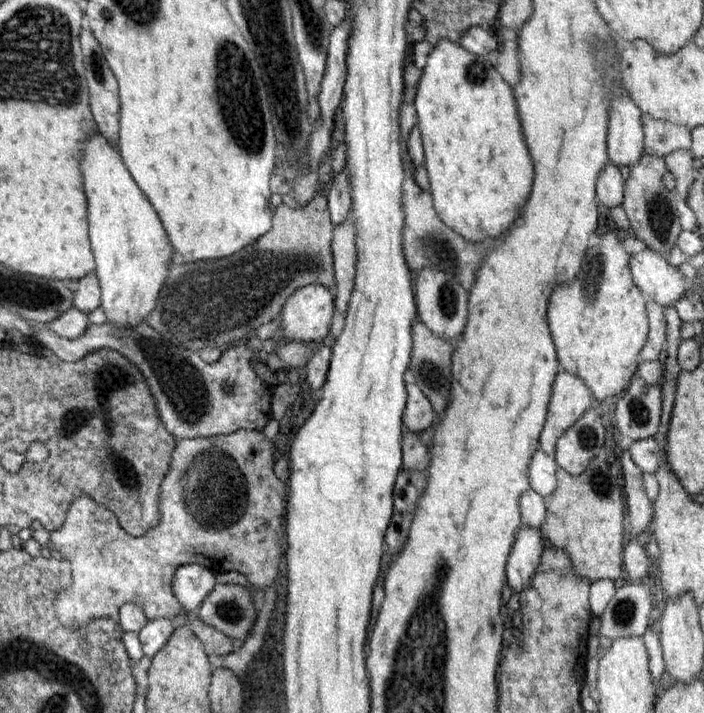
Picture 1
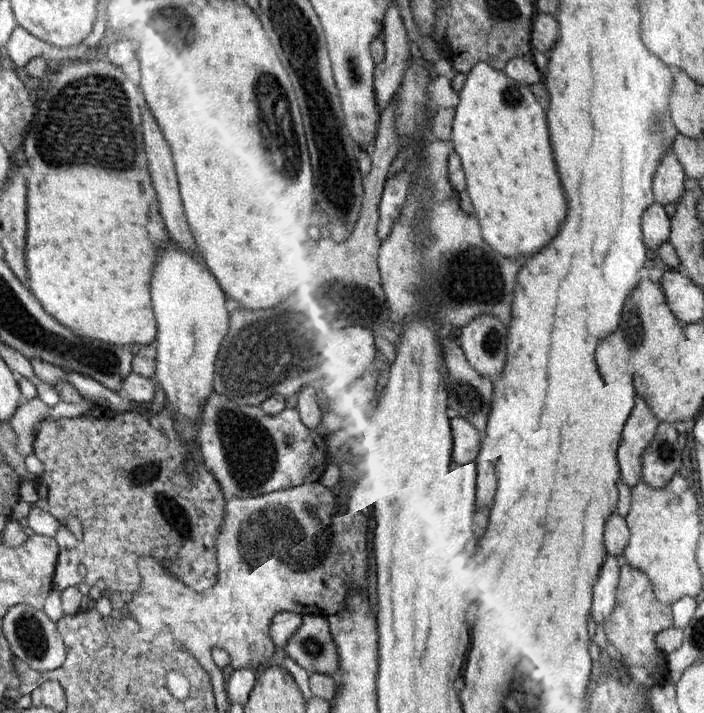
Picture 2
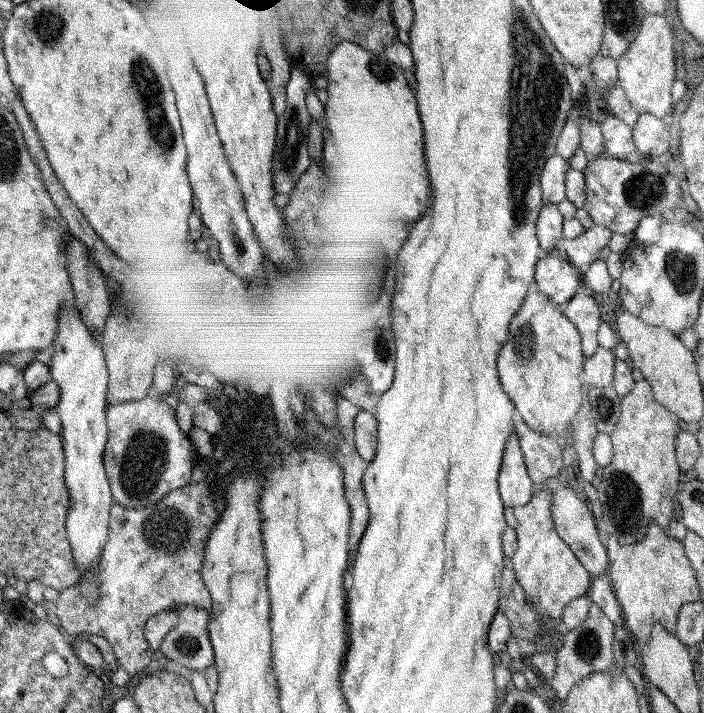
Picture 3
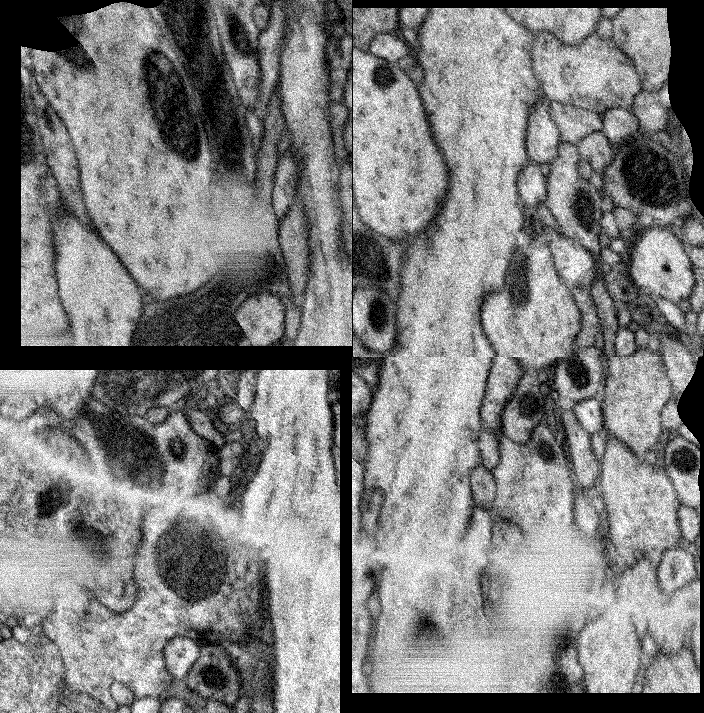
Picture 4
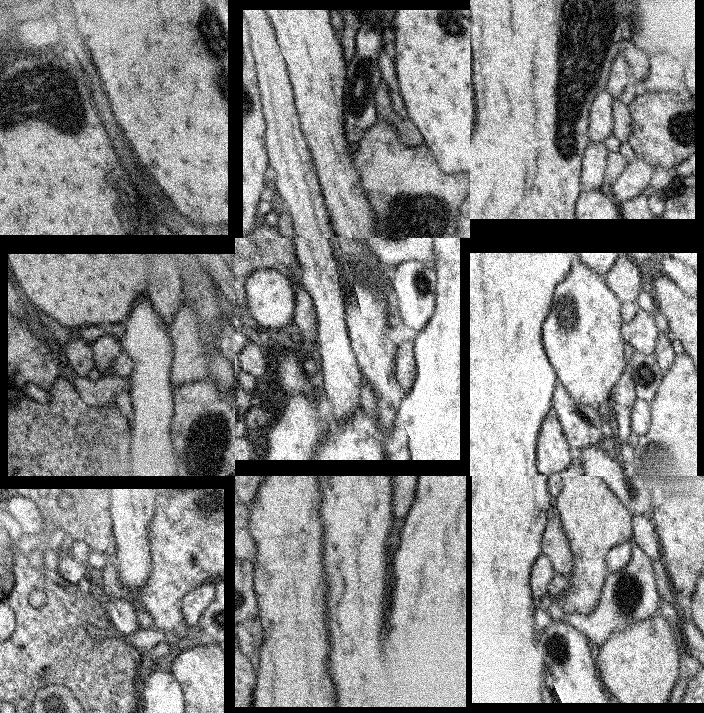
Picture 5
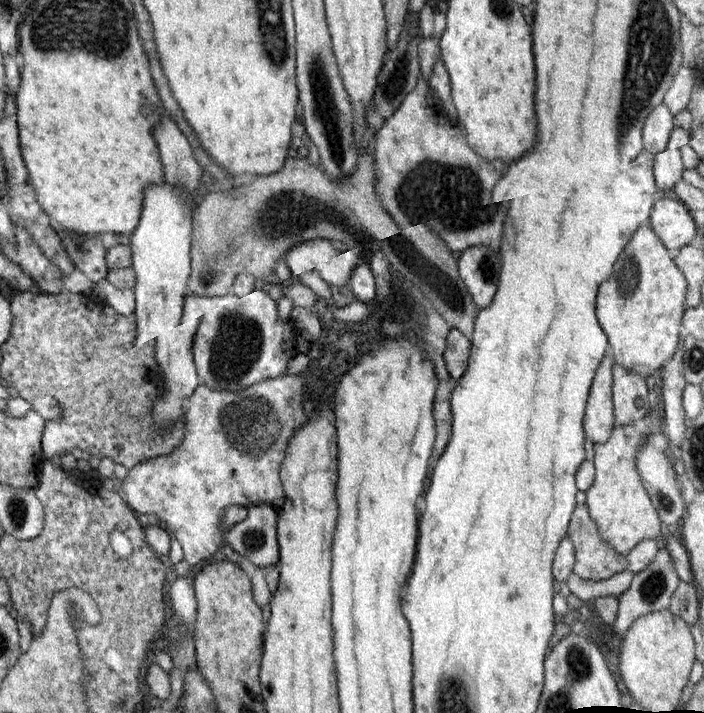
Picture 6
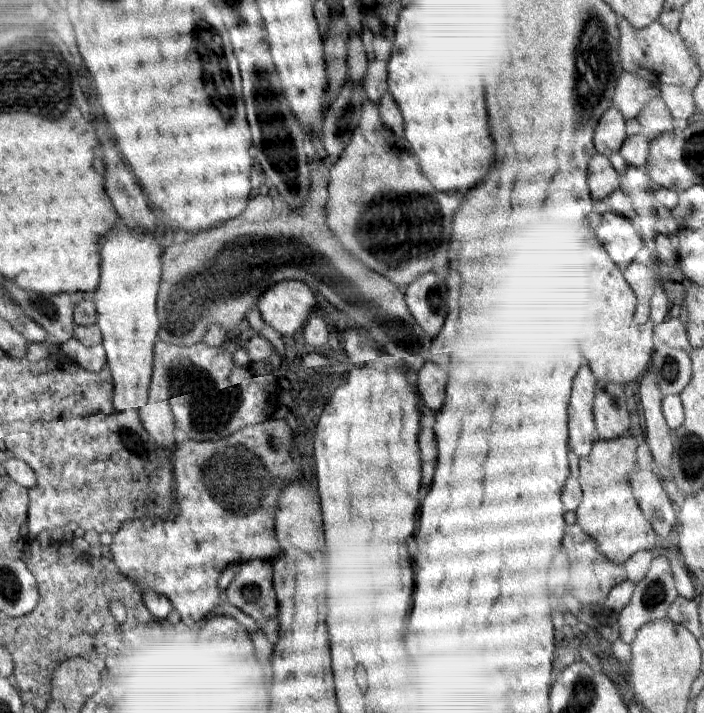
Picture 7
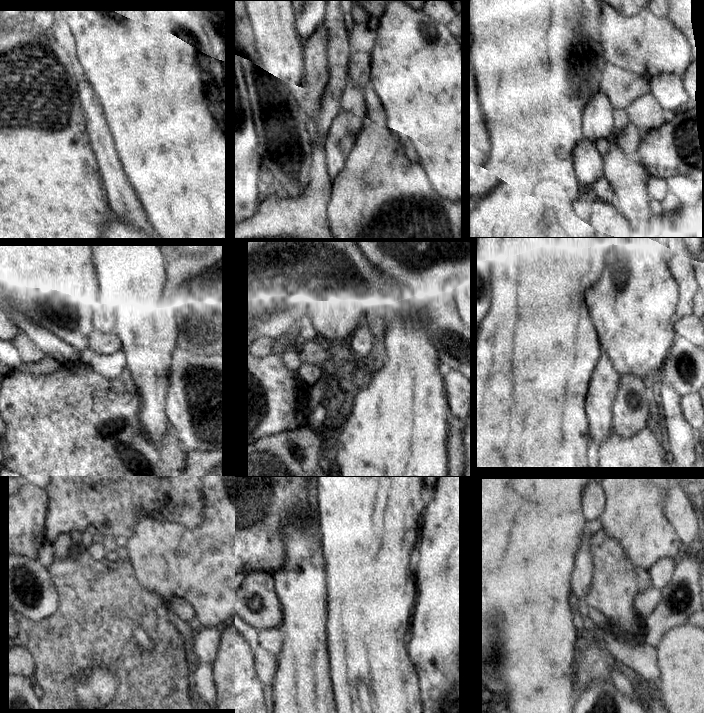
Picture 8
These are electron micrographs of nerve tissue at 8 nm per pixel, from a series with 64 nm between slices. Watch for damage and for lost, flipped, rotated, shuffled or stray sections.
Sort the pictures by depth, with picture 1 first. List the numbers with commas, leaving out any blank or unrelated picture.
1, 4, 2, 8, 7, 6, 3, 5

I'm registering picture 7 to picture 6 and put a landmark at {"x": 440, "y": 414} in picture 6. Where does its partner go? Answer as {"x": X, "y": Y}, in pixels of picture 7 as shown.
{"x": 421, "y": 449}

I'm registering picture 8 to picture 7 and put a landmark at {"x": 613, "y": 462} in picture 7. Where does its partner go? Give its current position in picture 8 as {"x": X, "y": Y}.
{"x": 631, "y": 460}

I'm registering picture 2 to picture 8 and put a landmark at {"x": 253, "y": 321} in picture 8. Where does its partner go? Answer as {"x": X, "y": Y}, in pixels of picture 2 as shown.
{"x": 267, "y": 377}

